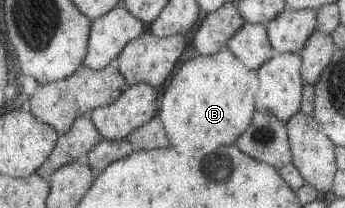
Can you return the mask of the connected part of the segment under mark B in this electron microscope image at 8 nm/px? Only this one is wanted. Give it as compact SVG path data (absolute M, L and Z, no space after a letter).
M225 45L214 55L198 54L183 62L180 69L172 75L166 89L162 90L162 95L158 97L160 109L157 109L156 115L165 129L168 147L174 147L176 153L186 153L186 157L200 157L202 153L212 153L212 149L218 149L218 145L234 145L238 135L250 125L252 114L255 112L257 89L256 70L248 69Z

